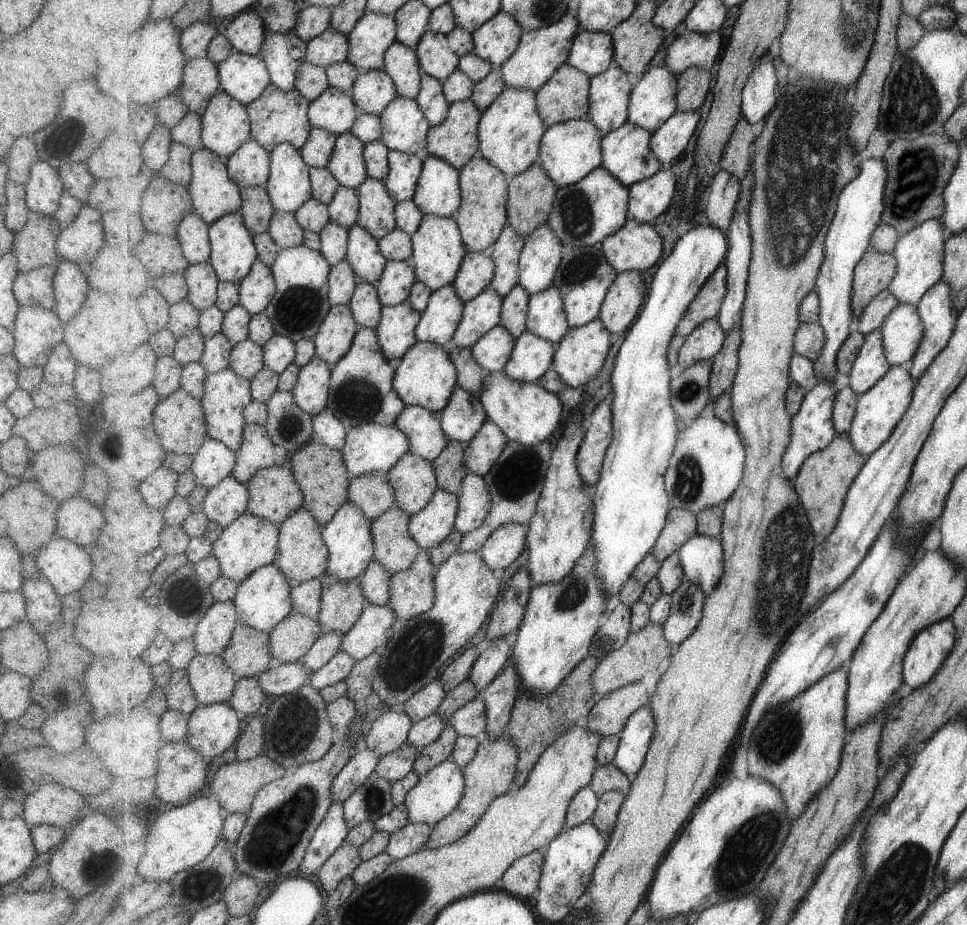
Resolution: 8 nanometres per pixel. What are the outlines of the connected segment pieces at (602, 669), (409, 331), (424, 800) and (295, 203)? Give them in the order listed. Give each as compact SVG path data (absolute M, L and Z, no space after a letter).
M649 623L643 630L631 633L622 649L606 656L593 674L595 691L607 698L609 693L622 689L627 685L638 683L640 678L647 678L651 670L667 670L671 666L673 646L665 638L664 625Z
M411 301L383 308L382 321L376 326L383 352L397 368L405 353L418 344L418 326L422 321L420 313Z
M452 758L447 759L439 766L433 767L428 773L409 791L405 805L408 808L409 822L425 823L435 827L447 815L458 808L466 793L467 783L465 770Z
M284 142L270 152L271 176L266 184L279 211L297 212L313 198L311 167L292 142Z

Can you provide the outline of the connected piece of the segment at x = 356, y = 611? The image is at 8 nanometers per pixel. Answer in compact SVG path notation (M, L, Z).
M333 575L323 576L322 609L317 620L328 628L347 634L369 606L361 581L342 581Z

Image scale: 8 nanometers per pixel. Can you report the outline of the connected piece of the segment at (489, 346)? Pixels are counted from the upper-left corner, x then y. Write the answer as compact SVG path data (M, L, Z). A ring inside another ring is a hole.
M496 326L473 346L473 354L486 374L506 368L516 347L516 336L505 326Z

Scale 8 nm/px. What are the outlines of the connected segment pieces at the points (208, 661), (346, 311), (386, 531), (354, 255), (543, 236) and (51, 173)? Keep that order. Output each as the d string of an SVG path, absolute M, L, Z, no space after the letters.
M197 655L188 666L190 681L201 705L229 703L238 684L222 655Z
M349 305L332 307L322 328L314 336L316 354L324 358L333 370L349 354L360 330L361 326Z
M396 504L373 521L376 560L395 573L410 569L418 560L421 546L410 531L412 514Z
M350 226L347 260L354 266L359 281L378 284L388 258L382 253L378 238L364 226Z
M549 223L542 224L525 240L519 285L523 285L533 296L554 284L566 249L562 238Z
M38 160L28 170L24 186L24 201L29 211L52 216L64 190L58 172L47 162Z

